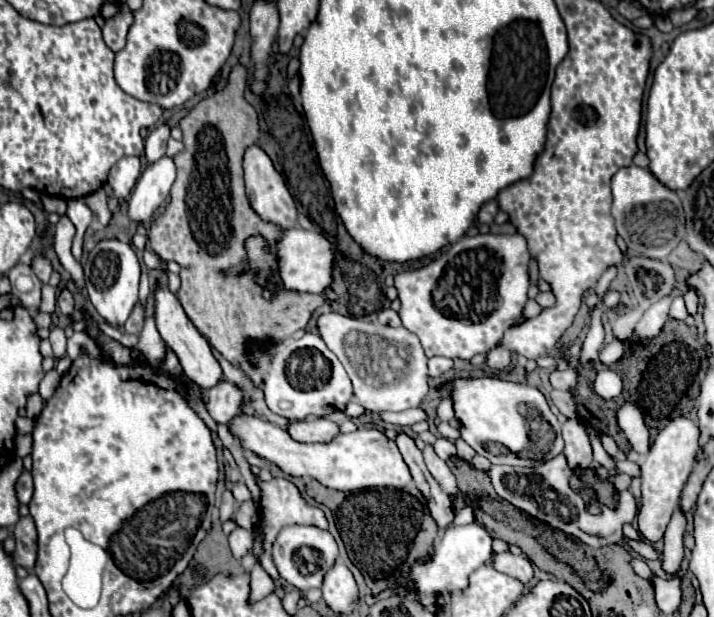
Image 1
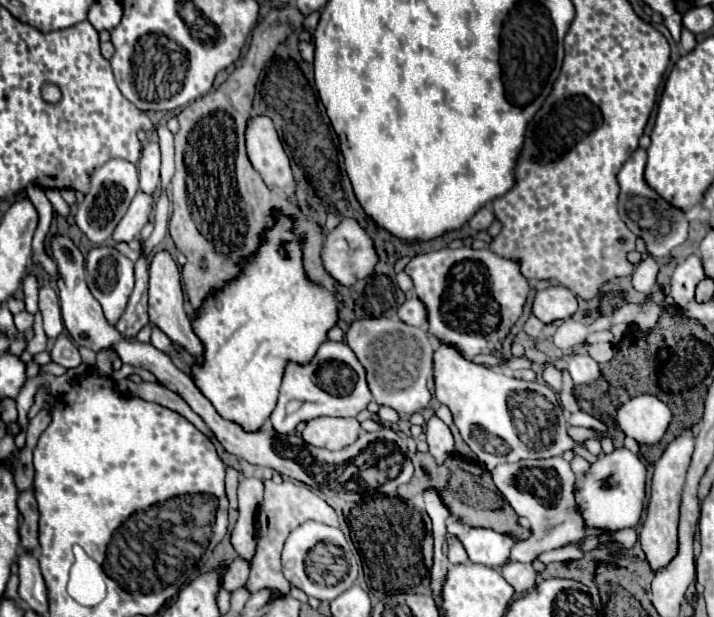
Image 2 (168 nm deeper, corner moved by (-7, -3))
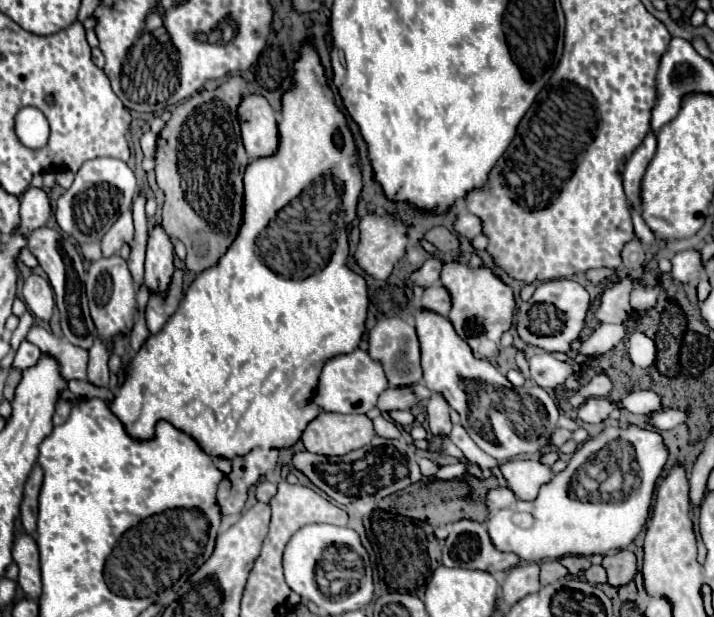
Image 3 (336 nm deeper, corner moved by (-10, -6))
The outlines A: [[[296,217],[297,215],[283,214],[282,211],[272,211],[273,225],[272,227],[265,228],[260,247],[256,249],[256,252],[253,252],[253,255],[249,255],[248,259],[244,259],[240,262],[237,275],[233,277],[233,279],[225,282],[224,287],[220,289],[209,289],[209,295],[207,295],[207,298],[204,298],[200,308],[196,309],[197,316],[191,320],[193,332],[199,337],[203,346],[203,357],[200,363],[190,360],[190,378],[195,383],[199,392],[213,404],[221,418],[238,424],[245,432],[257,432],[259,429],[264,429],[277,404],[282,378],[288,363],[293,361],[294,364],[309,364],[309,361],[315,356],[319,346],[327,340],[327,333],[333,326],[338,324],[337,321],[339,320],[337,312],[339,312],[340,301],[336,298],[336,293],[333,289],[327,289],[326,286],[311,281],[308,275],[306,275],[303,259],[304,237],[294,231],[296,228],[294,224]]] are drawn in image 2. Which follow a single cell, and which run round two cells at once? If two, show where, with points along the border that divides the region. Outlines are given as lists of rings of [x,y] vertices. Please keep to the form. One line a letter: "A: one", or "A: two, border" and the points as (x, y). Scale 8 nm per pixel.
A: one

